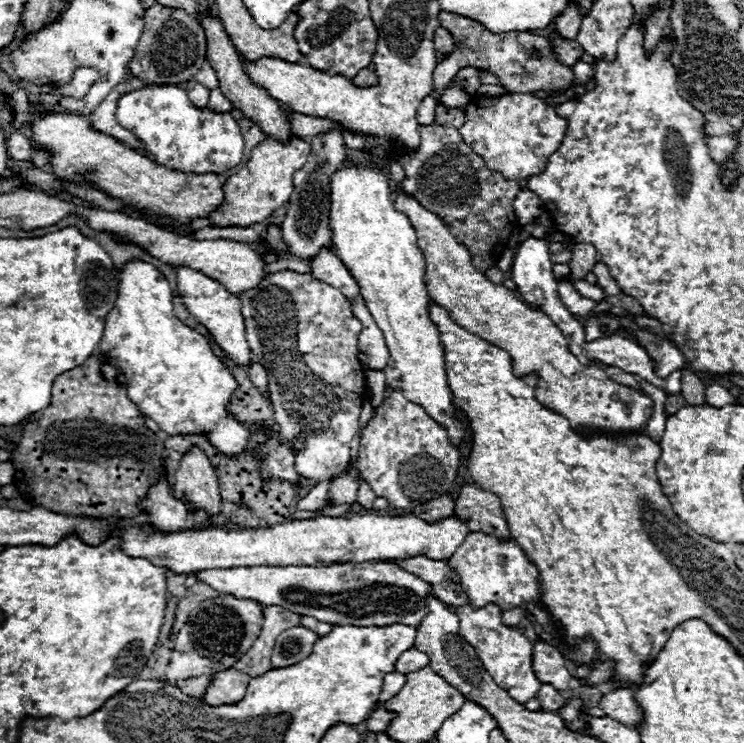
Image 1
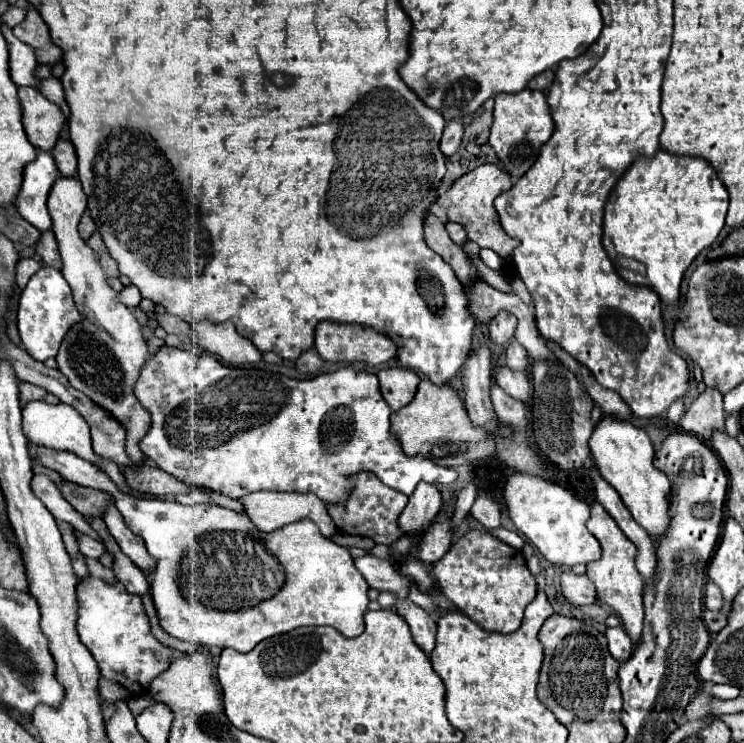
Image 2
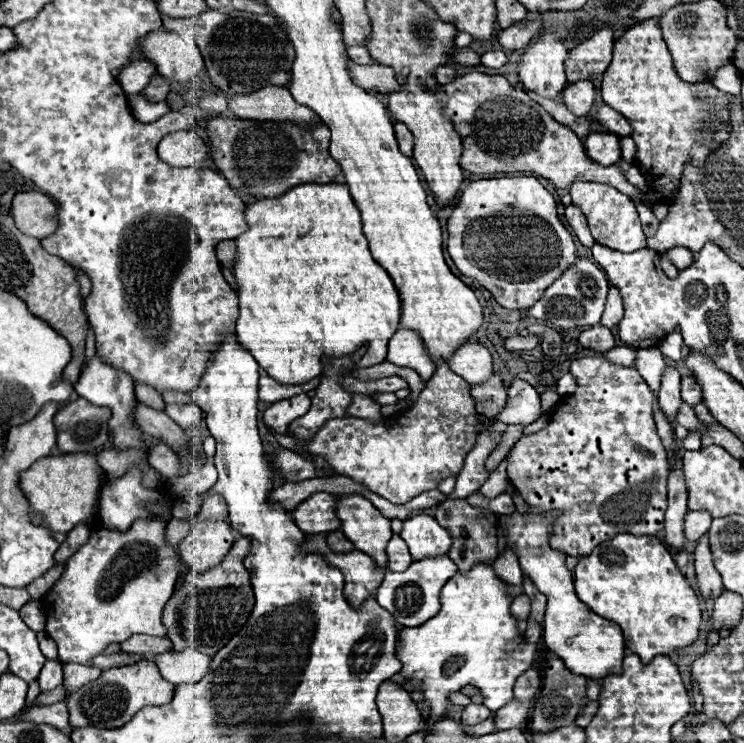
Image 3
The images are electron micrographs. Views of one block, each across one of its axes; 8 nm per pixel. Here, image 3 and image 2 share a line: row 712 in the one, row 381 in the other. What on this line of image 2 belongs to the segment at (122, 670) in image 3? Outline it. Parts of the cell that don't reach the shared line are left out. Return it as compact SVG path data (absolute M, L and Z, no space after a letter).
M58 176L48 196L48 210L54 222L52 232L56 236L64 262L62 274L72 288L78 310L84 316L82 322L66 334L60 346L60 352L56 356L58 370L76 390L84 392L104 410L110 410L110 414L118 422L122 422L122 426L128 430L126 452L132 462L140 462L144 454L138 448L138 442L150 428L150 414L140 406L132 388L138 380L140 368L146 364L152 352L146 346L138 320L124 304L116 300L118 292L108 286L106 274L100 268L96 254L78 234L78 222L82 212L86 210L86 194L82 190L80 180L74 176Z

